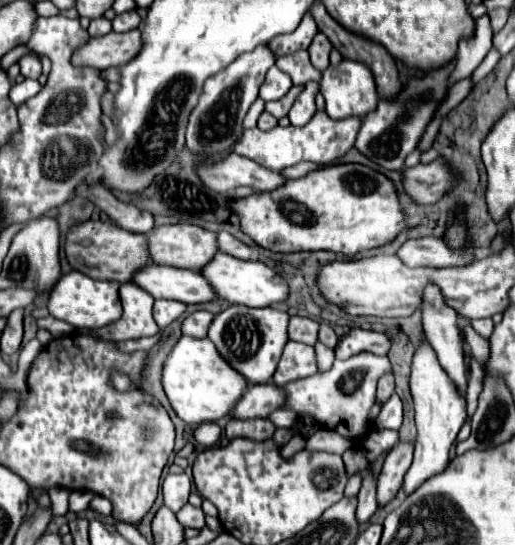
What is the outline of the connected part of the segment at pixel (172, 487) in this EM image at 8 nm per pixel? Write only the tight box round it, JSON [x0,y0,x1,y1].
[163,471,193,511]

